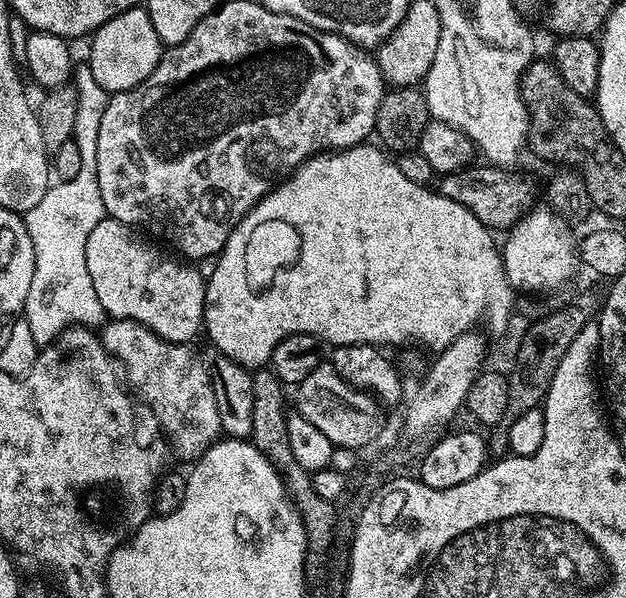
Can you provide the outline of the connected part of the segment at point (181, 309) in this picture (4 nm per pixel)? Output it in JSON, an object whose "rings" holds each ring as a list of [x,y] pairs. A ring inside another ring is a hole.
{"rings":[[[108,217],[91,229],[91,237],[87,237],[87,273],[91,273],[99,305],[103,305],[106,316],[147,325],[168,343],[192,344],[203,327],[206,276],[200,275],[192,262],[164,255],[148,243],[148,238],[140,237],[145,238],[127,224]]]}

